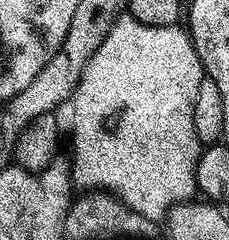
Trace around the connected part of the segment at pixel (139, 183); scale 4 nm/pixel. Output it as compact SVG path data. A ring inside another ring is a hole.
M123 16L115 20L112 32L104 36L104 44L96 48L92 60L82 73L80 84L76 84L74 96L68 103L68 109L74 113L74 163L68 166L68 173L75 187L82 192L105 192L119 198L130 210L140 212L151 220L165 219L174 207L182 202L191 201L196 194L195 178L197 176L197 162L204 149L203 143L196 136L196 124L192 124L192 104L196 104L196 92L200 88L204 77L202 61L196 52L190 35L185 29L180 30L177 25L168 27L149 27L138 23L131 16Z

